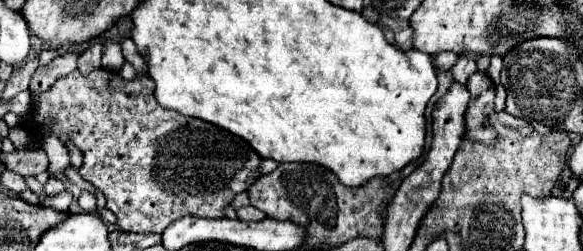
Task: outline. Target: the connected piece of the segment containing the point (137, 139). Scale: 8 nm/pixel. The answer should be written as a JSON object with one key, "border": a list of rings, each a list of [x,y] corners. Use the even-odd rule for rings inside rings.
{"border":[[[99,67],[95,71],[91,71],[89,75],[81,75],[77,69],[61,79],[57,79],[53,83],[51,89],[43,91],[41,95],[37,95],[37,105],[31,107],[29,111],[29,119],[21,125],[27,135],[39,143],[43,137],[47,135],[57,135],[61,139],[61,143],[73,143],[81,153],[83,153],[83,167],[81,167],[81,177],[89,183],[93,183],[97,189],[103,191],[105,199],[107,199],[107,209],[113,211],[117,215],[117,227],[121,231],[133,231],[133,233],[163,233],[163,229],[167,229],[167,225],[171,225],[171,221],[175,221],[175,217],[183,217],[183,215],[197,215],[197,217],[207,217],[207,219],[223,219],[225,217],[225,207],[233,201],[233,197],[237,193],[243,193],[251,187],[251,183],[261,175],[259,167],[261,167],[261,157],[253,151],[253,147],[243,141],[241,137],[221,129],[221,127],[215,127],[207,121],[201,121],[201,119],[193,119],[193,117],[183,117],[179,115],[177,111],[171,111],[171,109],[163,109],[155,97],[153,97],[153,87],[155,83],[151,81],[151,77],[135,77],[131,81],[125,81],[117,71],[109,71],[105,67]]]}

